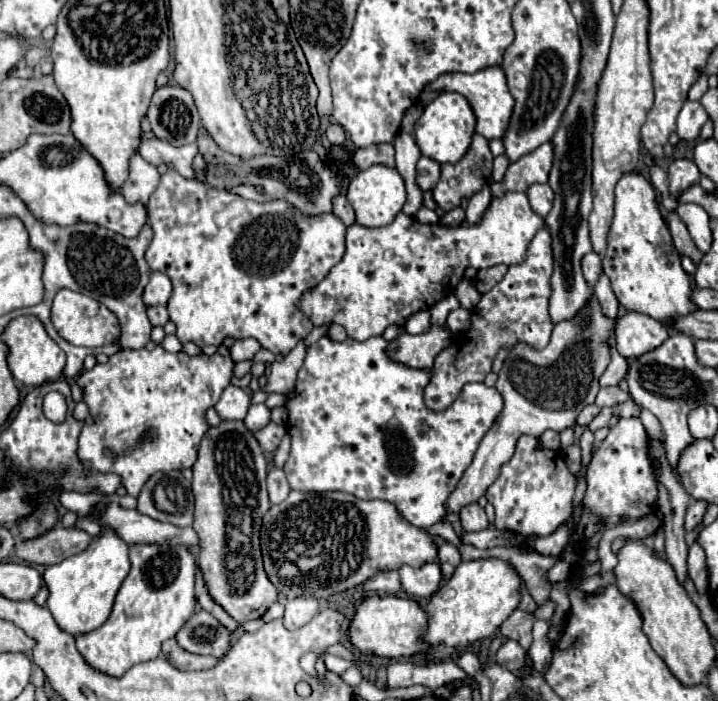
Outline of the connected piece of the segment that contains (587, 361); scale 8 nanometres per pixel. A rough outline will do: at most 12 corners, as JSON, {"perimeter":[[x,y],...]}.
{"perimeter":[[591,295],[547,347],[513,345],[503,411],[447,503],[485,495],[519,437],[561,433],[597,397],[613,319]]}

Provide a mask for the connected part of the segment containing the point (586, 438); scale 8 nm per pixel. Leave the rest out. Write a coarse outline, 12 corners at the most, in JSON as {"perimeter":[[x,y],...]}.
{"perimeter":[[589,429],[583,431],[579,441],[583,451],[583,469],[579,477],[583,475],[587,461],[589,461],[589,451],[593,443],[593,433]]}

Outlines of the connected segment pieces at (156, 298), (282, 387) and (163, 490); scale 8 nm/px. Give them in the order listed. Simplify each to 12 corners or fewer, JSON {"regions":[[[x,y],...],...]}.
{"regions":[[[153,271],[145,287],[145,305],[167,305],[171,279]],[[301,339],[283,361],[273,361],[265,387],[253,403],[265,403],[271,393],[289,393],[307,355]],[[155,473],[137,511],[163,523],[193,523],[191,481]]]}

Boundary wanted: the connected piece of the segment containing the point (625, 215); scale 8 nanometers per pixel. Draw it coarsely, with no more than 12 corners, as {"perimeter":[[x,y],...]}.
{"perimeter":[[637,171],[617,183],[603,271],[627,311],[699,309]]}

